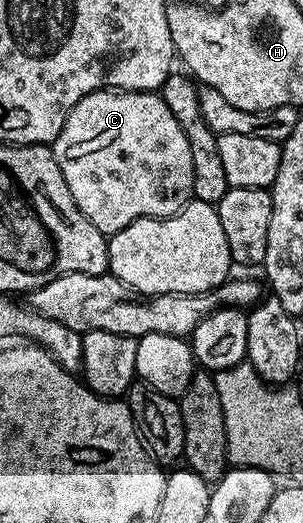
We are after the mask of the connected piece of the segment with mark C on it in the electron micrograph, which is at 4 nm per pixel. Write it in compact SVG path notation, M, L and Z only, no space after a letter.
M102 89L85 95L69 110L65 117L63 129L58 133L52 144L53 156L63 173L63 181L67 181L67 189L71 189L71 197L75 197L75 205L99 229L102 235L112 237L117 231L121 231L127 225L131 225L137 219L165 219L168 215L175 215L186 203L193 193L193 170L191 169L191 145L187 145L187 133L179 125L175 113L167 109L167 105L161 100L160 94L152 91L119 91L116 89Z

